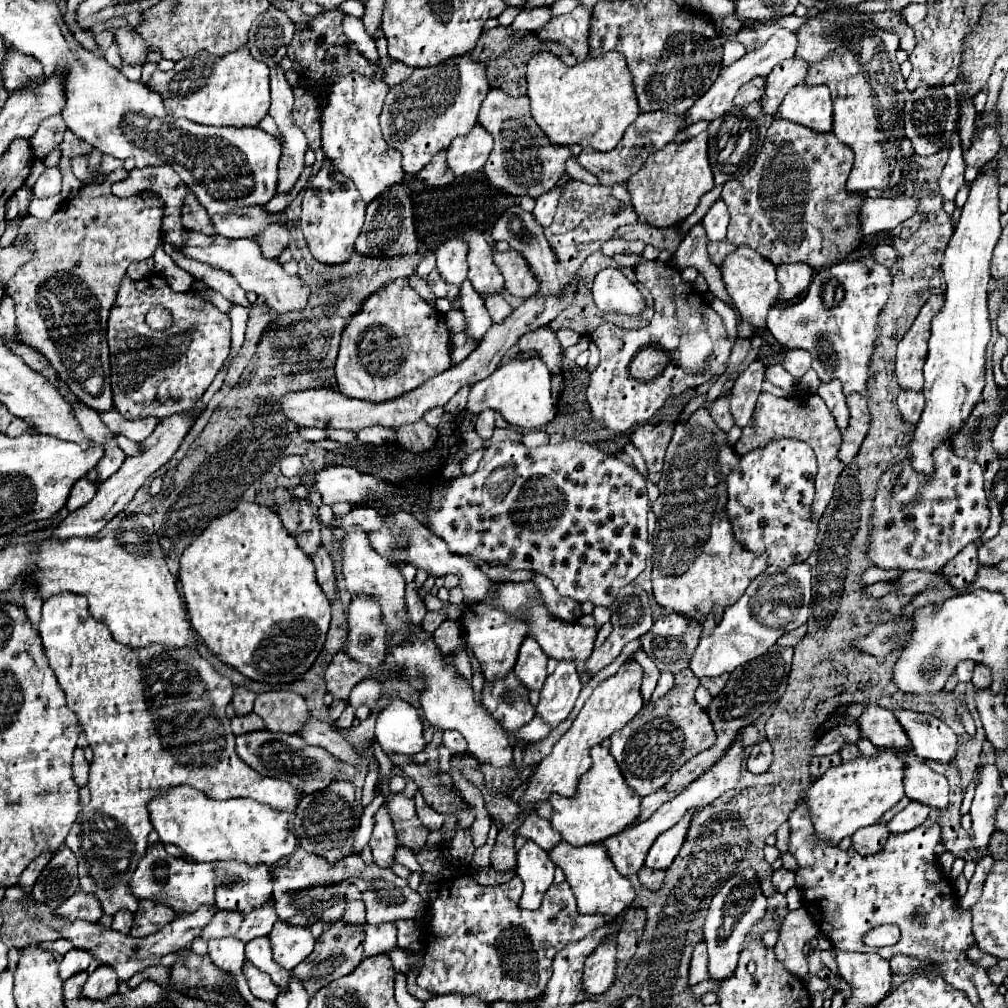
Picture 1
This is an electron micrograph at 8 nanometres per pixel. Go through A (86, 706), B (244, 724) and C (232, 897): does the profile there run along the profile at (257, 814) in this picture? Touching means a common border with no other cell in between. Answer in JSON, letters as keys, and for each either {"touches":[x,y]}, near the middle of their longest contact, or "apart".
{"A":{"touches":[211,798]},"B":"apart","C":{"touches":[243,862]}}

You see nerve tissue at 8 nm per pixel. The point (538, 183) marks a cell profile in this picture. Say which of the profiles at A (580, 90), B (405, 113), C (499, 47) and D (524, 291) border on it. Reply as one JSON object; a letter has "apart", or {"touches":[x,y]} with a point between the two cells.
{"A":{"touches":[546,134]},"B":{"touches":[485,96]},"C":{"touches":[502,90]},"D":"apart"}

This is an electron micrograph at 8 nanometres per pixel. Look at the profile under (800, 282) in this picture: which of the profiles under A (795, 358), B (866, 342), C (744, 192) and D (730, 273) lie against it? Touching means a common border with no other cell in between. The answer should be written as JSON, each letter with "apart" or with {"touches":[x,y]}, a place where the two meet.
{"A":"apart","B":{"touches":[800,294]},"C":{"touches":[798,261]},"D":{"touches":[778,283]}}

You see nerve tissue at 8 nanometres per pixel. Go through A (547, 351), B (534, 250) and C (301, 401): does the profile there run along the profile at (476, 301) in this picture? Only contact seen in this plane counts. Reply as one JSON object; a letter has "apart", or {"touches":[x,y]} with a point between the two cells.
{"A":"apart","B":"apart","C":{"touches":[485,333]}}

